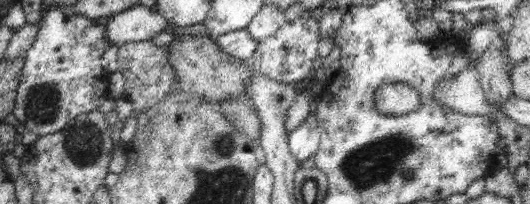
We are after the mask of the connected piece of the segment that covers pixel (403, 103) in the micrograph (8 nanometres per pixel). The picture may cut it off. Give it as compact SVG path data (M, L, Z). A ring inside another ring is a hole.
M387 83L376 90L374 105L381 114L407 114L420 105L420 96L408 84Z

